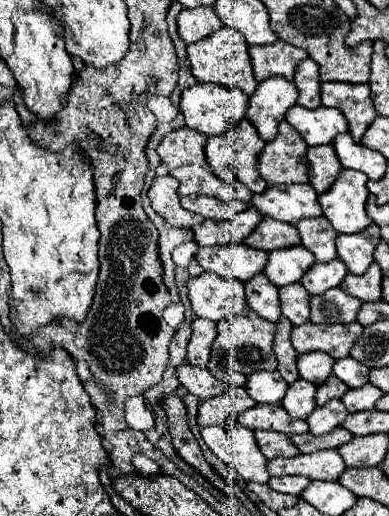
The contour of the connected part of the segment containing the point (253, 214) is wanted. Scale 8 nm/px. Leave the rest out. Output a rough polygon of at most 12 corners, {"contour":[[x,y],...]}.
{"contour":[[255,206],[229,220],[231,242],[243,242],[263,216]]}

